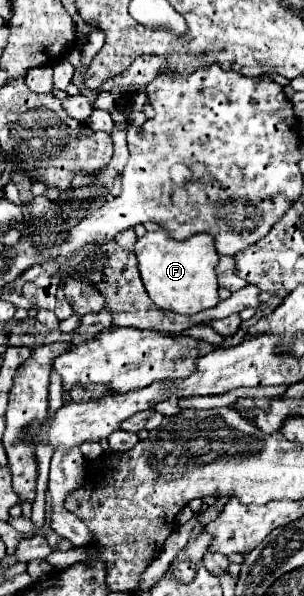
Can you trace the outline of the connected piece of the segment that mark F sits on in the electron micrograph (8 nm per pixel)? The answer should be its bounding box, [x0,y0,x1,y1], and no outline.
[134,229,218,315]

